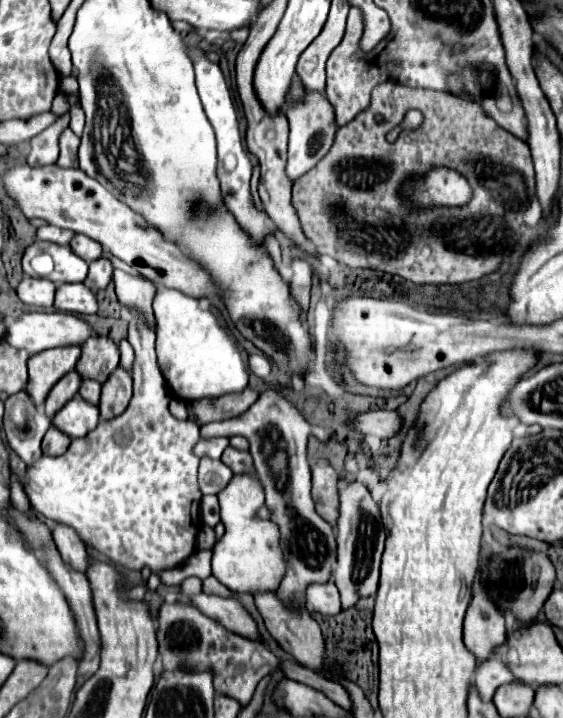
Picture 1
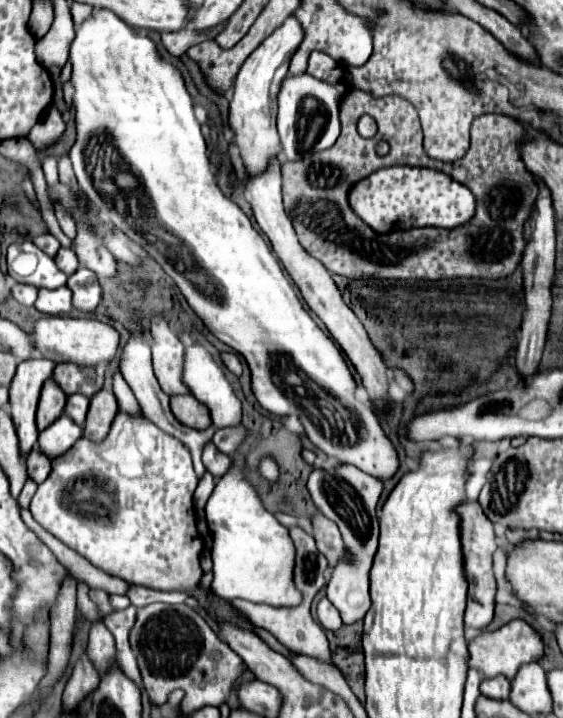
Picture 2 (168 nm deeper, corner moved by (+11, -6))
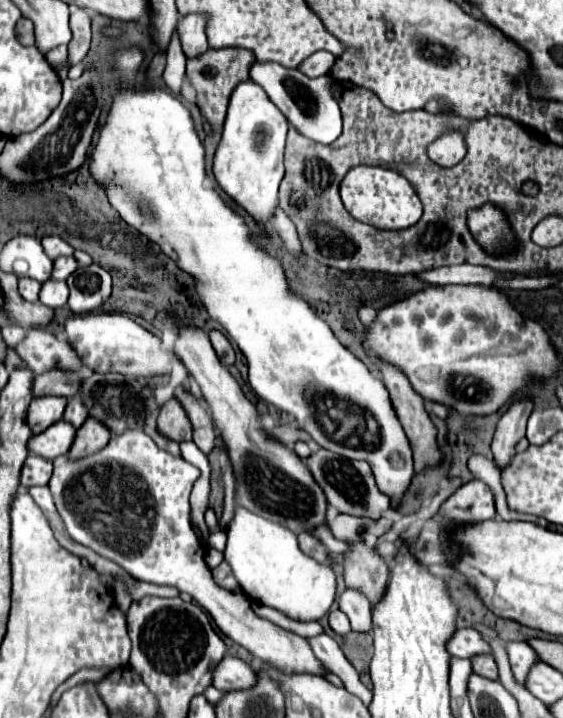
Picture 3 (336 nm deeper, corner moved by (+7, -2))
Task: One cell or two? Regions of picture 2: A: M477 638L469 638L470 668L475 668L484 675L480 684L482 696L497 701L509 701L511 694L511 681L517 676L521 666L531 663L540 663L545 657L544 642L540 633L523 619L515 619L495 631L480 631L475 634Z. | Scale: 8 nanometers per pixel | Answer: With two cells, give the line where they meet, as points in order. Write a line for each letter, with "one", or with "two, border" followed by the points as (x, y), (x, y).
A: two, border (484, 678), (504, 675), (510, 681)

